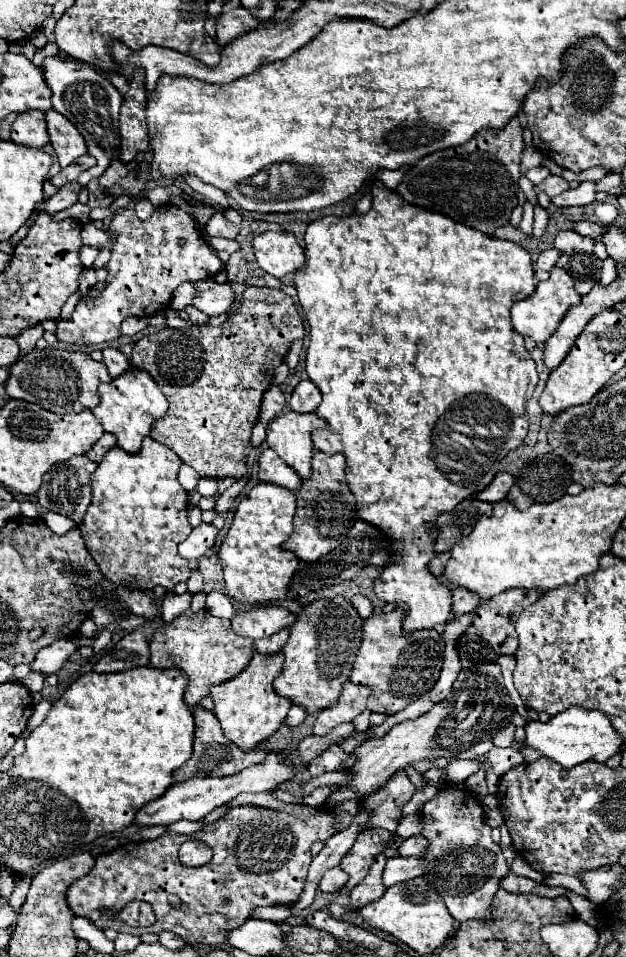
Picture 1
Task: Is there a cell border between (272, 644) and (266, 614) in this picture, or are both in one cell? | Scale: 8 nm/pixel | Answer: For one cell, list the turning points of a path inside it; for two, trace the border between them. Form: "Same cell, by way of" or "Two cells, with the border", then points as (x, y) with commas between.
Two cells, with the border (254, 641), (270, 637), (271, 635), (274, 635), (275, 633), (277, 633), (277, 631), (280, 631), (281, 629), (290, 628)

